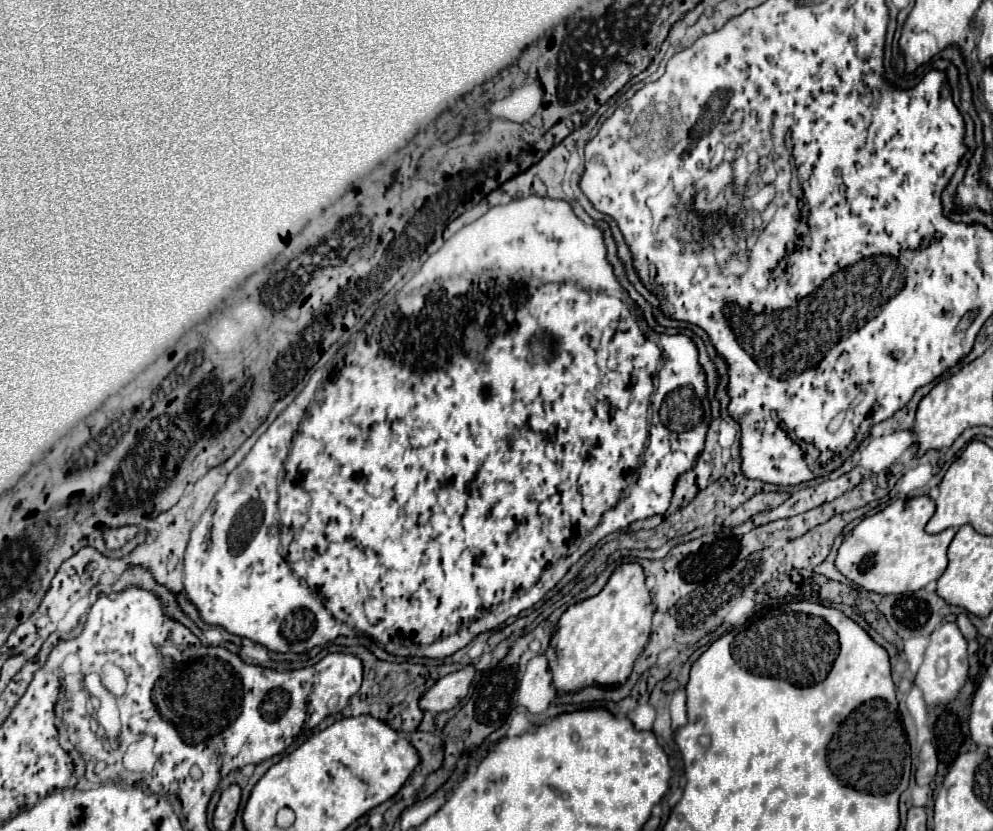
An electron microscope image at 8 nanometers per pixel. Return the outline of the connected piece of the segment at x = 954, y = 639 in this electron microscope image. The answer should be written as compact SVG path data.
M945 622L941 624L929 640L929 646L925 650L925 662L917 672L915 684L917 688L921 688L927 706L935 708L935 706L943 706L955 700L955 696L961 692L961 688L965 686L967 680L967 672L969 672L969 658L967 658L967 640L961 634L961 630L957 628L955 622Z

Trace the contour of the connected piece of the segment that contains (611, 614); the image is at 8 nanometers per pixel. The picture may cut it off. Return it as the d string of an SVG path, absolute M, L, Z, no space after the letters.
M635 562L621 564L597 596L573 604L563 612L545 652L553 686L559 692L573 694L595 684L625 684L637 656L643 652L649 640L651 618L651 594L645 586L645 574L641 566Z

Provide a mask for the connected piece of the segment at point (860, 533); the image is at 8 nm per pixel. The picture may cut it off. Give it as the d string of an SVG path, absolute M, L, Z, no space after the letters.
M929 496L895 500L885 510L863 518L839 546L837 570L857 586L877 594L917 592L935 582L947 568L947 548L957 530L949 528L937 536L925 532L925 524L935 514L935 502Z

